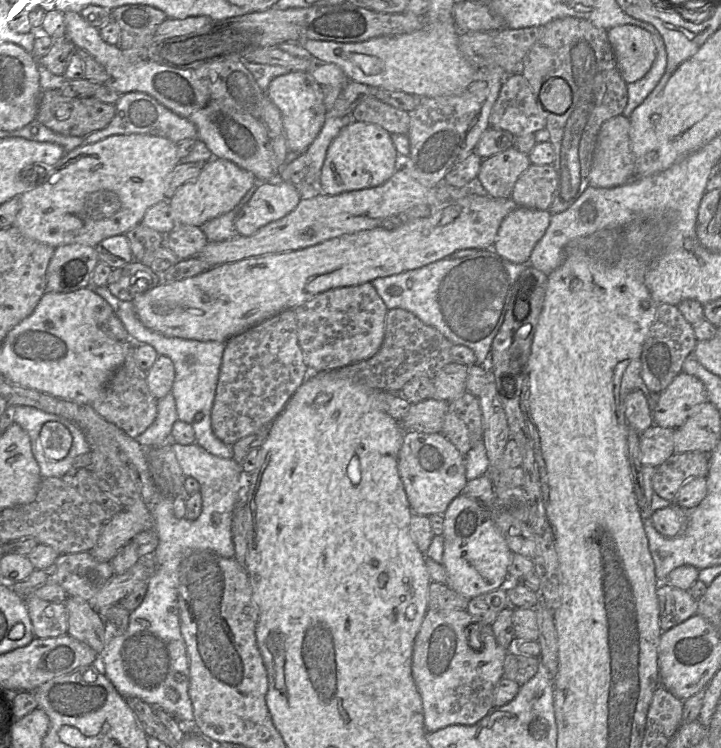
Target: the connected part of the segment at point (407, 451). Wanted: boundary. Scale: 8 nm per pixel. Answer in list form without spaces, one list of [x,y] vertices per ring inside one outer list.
[[[405,431],[398,471],[413,514],[444,514],[467,484],[465,456],[442,433]]]

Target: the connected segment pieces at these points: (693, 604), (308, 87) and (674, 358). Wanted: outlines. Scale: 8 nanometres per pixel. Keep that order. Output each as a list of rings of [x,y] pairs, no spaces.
[[[669,584],[656,590],[660,608],[660,628],[667,631],[697,614],[698,602],[691,595]]]
[[[290,71],[274,78],[266,95],[281,114],[283,134],[289,151],[304,153],[319,134],[328,116],[320,85],[309,72]]]
[[[658,304],[654,322],[645,338],[641,354],[641,378],[644,390],[647,393],[661,393],[665,390],[682,372],[683,363],[697,342],[693,326],[686,321],[677,306]]]

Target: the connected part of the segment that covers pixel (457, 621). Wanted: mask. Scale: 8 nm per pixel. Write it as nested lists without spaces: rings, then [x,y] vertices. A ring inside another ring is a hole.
[[[428,609],[413,645],[411,670],[422,700],[426,732],[446,726],[474,725],[494,707],[494,689],[503,677],[504,660],[508,650],[500,646],[491,625],[479,621],[465,610],[438,611]]]

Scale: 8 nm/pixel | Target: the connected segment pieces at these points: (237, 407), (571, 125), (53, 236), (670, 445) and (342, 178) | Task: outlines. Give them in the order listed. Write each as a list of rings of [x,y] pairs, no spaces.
[[[285,310],[226,342],[211,413],[211,426],[215,436],[228,445],[269,427],[281,414],[289,399],[309,376],[298,342],[295,311]]]
[[[570,16],[554,19],[541,26],[542,36],[539,37],[525,55],[522,62],[521,74],[530,85],[537,104],[539,104],[537,95],[540,92],[540,88],[549,78],[564,79],[572,92],[572,103],[563,114],[554,114],[546,110],[541,106],[540,102],[540,108],[546,118],[545,128],[549,132],[549,141],[555,152],[553,165],[557,173],[557,187],[548,209],[553,215],[567,210],[589,186],[588,176],[600,127],[606,120],[617,115],[622,115],[627,104],[628,93],[627,83],[617,69],[614,53],[608,40],[607,30],[594,26],[588,20]]]
[[[147,134],[111,135],[96,143],[82,145],[64,154],[64,156],[52,169],[52,174],[46,182],[19,196],[20,210],[16,216],[13,226],[16,227],[24,236],[54,248],[68,244],[82,244],[95,247],[99,242],[108,237],[126,234],[131,228],[142,221],[145,212],[151,206],[165,200],[167,178],[180,161],[181,160],[177,155],[177,144],[160,136]]]
[[[652,425],[640,434],[640,458],[644,466],[657,467],[674,454],[674,429]]]
[[[352,120],[327,150],[319,176],[319,189],[323,194],[337,195],[378,187],[392,177],[401,160],[390,133],[378,125]]]

